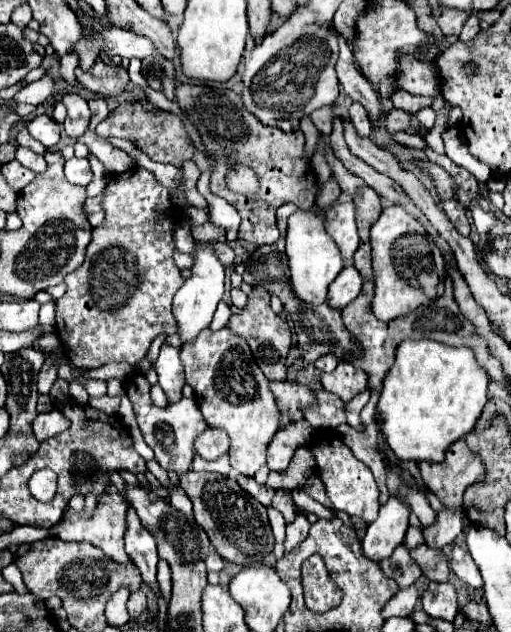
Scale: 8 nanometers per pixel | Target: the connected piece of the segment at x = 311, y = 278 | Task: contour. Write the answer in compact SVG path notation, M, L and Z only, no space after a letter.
M312 205L310 209L302 211L298 209L288 219L288 235L286 235L286 257L290 265L290 287L292 293L310 305L320 305L326 299L328 285L336 279L340 269L344 267L344 261L340 257L340 251L332 237L324 231L324 215L318 205Z

